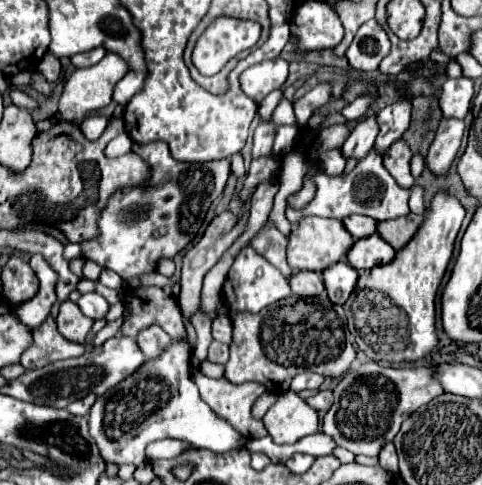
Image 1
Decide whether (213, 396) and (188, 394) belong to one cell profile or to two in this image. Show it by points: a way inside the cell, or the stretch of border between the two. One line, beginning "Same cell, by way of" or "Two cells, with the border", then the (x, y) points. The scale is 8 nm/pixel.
Two cells, with the border (191, 374), (202, 400), (210, 406), (212, 412), (218, 418), (226, 420), (236, 432), (239, 432), (244, 442)

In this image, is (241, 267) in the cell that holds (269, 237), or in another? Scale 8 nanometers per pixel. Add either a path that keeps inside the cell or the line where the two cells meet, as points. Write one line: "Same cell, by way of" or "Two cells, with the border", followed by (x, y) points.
Two cells, with the border (251, 245), (254, 250), (257, 250), (264, 258), (267, 258), (268, 262), (279, 268), (289, 279)

